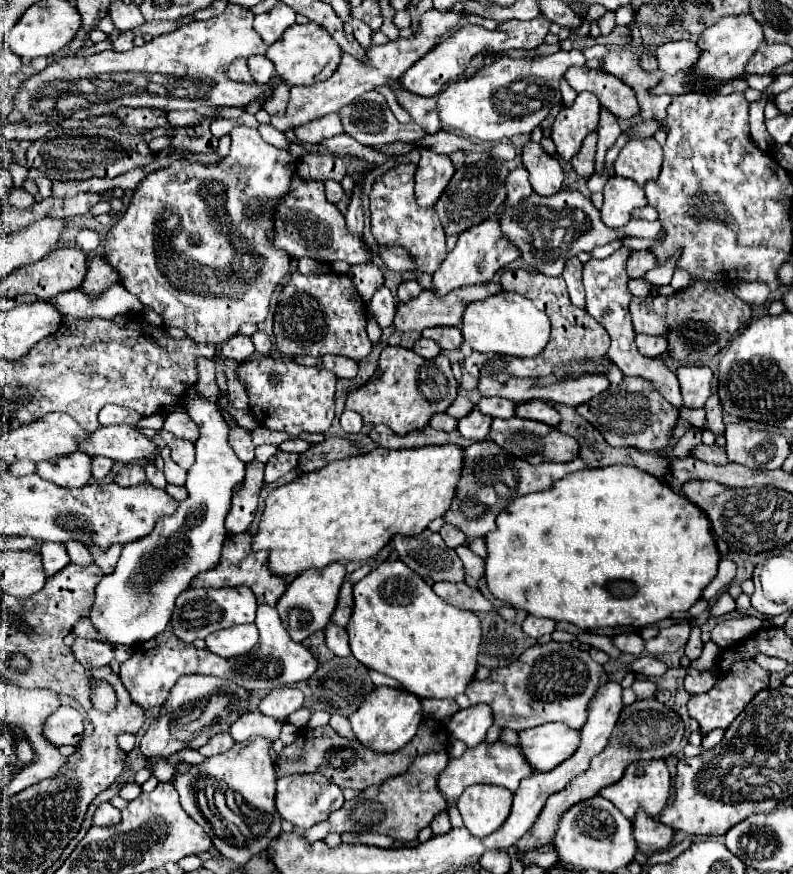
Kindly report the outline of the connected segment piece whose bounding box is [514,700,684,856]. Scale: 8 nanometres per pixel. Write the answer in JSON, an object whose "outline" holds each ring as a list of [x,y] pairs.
{"outline":[[[636,700],[634,704],[624,706],[606,748],[598,756],[592,758],[590,768],[586,772],[578,774],[564,790],[560,790],[548,798],[548,802],[544,804],[542,812],[538,814],[534,826],[514,844],[514,846],[518,846],[514,856],[528,854],[536,848],[550,844],[562,814],[566,814],[566,810],[570,810],[574,804],[584,802],[588,798],[594,798],[600,792],[600,788],[618,782],[628,764],[638,762],[640,758],[642,760],[654,760],[654,758],[666,758],[666,756],[678,752],[682,734],[684,734],[684,722],[666,704],[660,704],[658,700]]]}

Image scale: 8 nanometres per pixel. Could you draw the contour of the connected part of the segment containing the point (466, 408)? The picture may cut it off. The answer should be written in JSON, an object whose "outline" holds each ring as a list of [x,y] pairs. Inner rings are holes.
{"outline":[[[460,394],[460,396],[454,400],[454,404],[452,404],[452,406],[446,410],[446,414],[450,414],[452,418],[456,418],[456,420],[458,420],[458,418],[466,416],[466,414],[470,412],[470,408],[472,408],[470,400],[468,400],[466,396],[462,396],[462,394]]]}

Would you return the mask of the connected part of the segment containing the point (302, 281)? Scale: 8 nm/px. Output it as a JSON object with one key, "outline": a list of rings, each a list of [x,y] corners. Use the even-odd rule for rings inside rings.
{"outline":[[[294,272],[282,288],[276,314],[274,338],[278,350],[288,356],[324,356],[342,354],[354,362],[370,356],[372,344],[366,336],[366,304],[346,274],[300,274]]]}

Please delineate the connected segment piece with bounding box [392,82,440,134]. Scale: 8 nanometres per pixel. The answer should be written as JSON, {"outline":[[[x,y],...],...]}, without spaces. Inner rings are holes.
{"outline":[[[398,82],[392,84],[392,90],[396,92],[396,98],[400,106],[410,112],[414,122],[426,132],[436,134],[440,130],[438,116],[434,114],[434,98],[414,98],[414,94],[398,94]]]}

